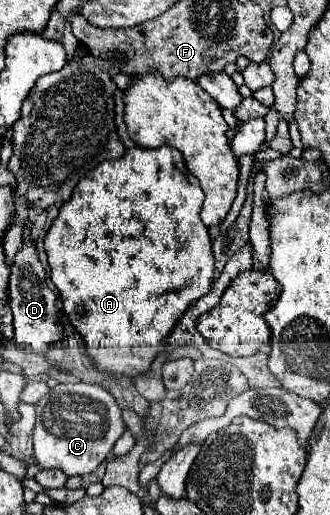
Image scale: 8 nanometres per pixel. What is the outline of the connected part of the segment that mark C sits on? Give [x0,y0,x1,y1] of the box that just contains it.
[34,383,124,477]

